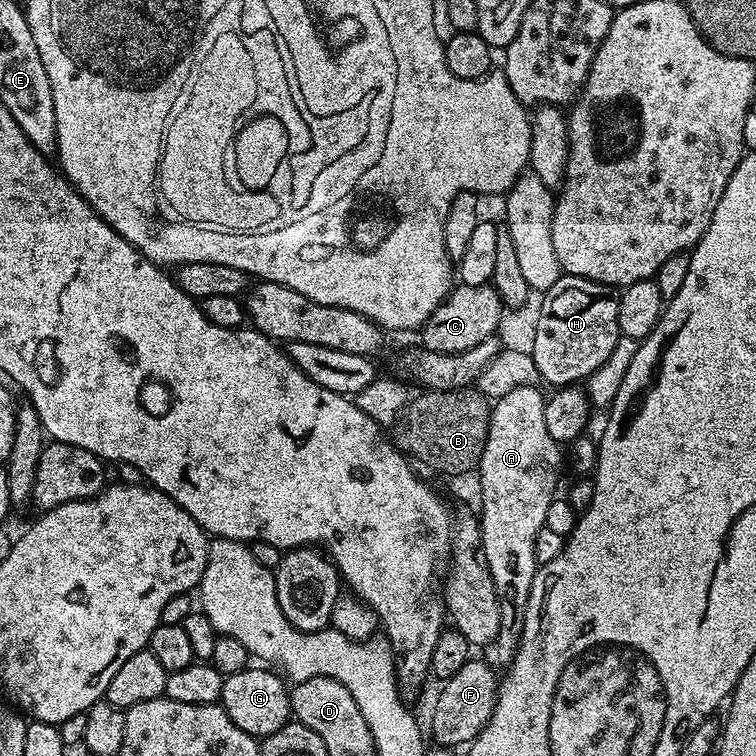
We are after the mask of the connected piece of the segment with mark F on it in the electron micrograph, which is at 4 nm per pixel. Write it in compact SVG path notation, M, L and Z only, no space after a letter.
M470 658L462 666L462 670L458 670L458 674L454 674L448 680L443 681L439 685L440 693L436 696L436 705L432 708L432 736L437 745L440 746L467 746L475 740L476 735L490 722L490 714L494 714L494 706L496 705L496 692L500 688L500 680L498 679L497 669L491 663L487 664L484 660L476 660Z

